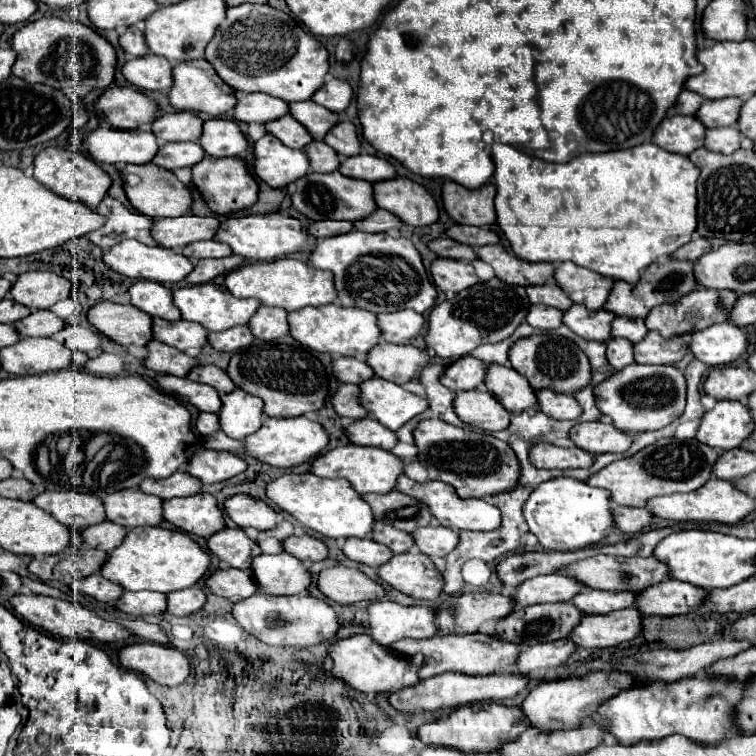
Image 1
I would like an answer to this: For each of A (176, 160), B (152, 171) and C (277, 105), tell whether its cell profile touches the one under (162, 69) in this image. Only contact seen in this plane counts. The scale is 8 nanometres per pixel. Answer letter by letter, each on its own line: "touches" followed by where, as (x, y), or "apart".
A: apart
B: apart
C: apart

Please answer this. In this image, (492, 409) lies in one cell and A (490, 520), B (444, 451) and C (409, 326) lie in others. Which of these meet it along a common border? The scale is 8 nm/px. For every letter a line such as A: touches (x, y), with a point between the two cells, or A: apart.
A: apart
B: touches (478, 429)
C: apart

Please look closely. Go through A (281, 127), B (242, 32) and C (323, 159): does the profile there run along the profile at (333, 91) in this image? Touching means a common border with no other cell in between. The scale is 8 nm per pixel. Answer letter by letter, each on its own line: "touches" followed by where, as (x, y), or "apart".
A: apart
B: touches (320, 87)
C: apart

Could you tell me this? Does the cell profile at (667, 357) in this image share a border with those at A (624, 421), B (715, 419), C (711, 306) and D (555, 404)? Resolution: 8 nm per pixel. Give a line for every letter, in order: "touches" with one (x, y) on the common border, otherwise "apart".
A: touches (654, 364)
B: apart
C: touches (664, 337)
D: apart

